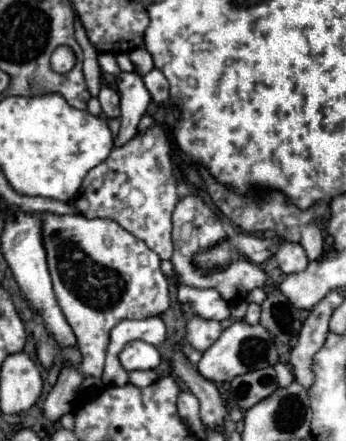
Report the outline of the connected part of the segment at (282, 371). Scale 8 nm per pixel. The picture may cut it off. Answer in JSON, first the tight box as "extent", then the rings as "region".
{"extent":[274,363,294,387],"region":[[[276,363],[274,365],[274,371],[276,371],[276,379],[278,379],[278,385],[280,387],[288,387],[292,383],[294,375],[292,375],[292,371],[284,363]]]}

